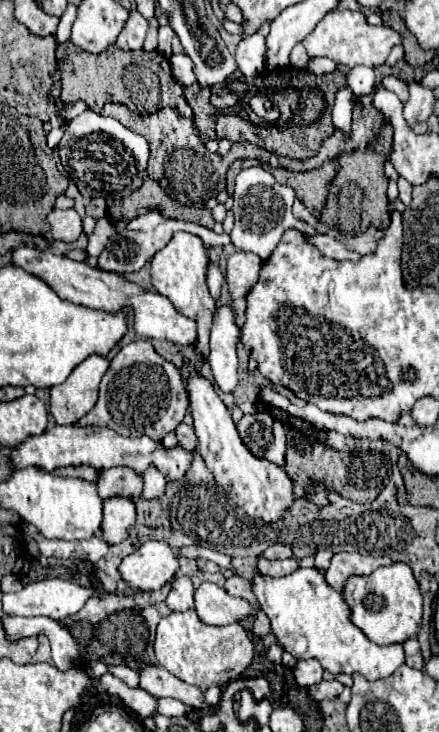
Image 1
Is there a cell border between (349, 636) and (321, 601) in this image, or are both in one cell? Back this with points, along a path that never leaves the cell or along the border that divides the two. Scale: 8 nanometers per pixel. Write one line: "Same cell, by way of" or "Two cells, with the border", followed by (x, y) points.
Same cell, by way of (332, 617)

